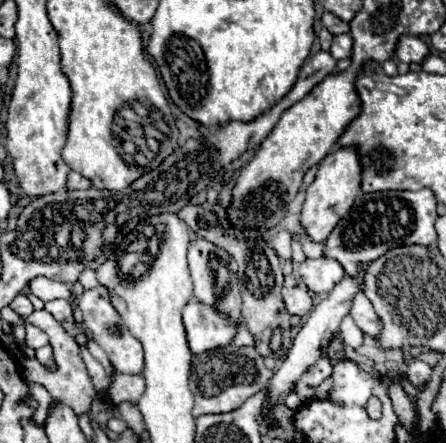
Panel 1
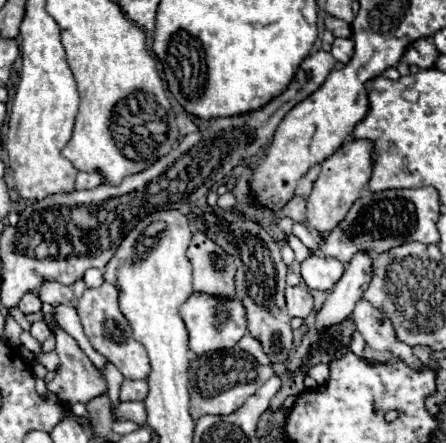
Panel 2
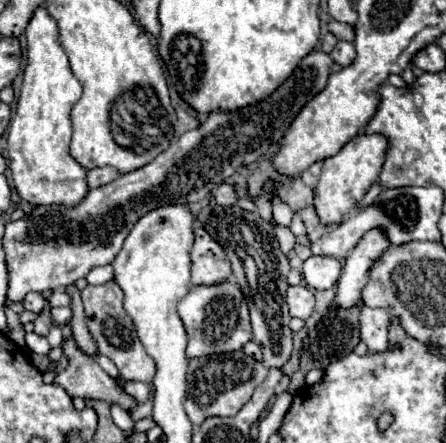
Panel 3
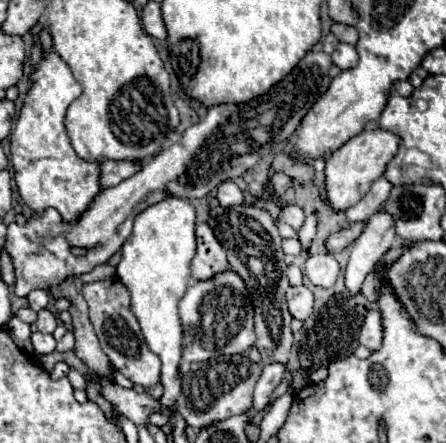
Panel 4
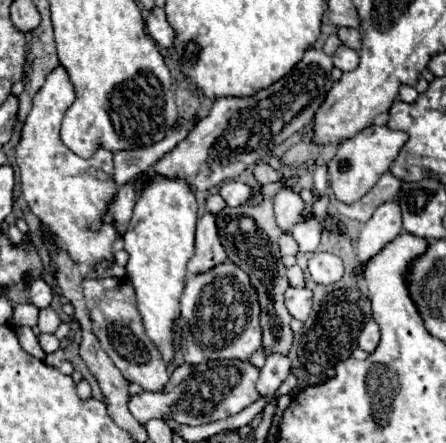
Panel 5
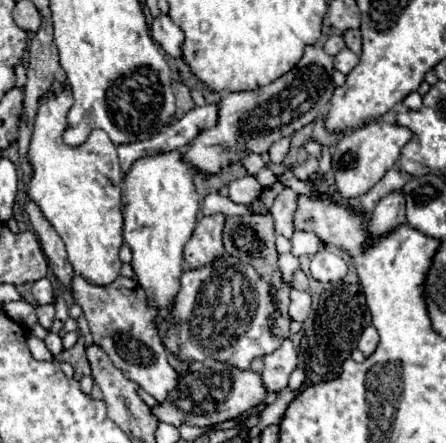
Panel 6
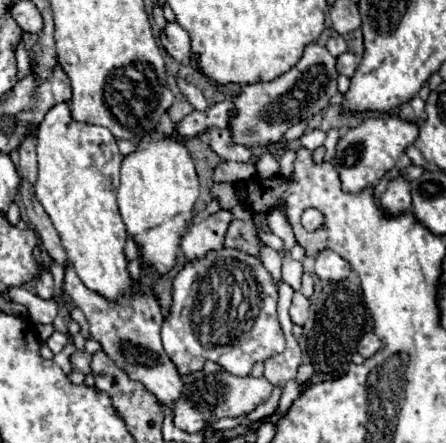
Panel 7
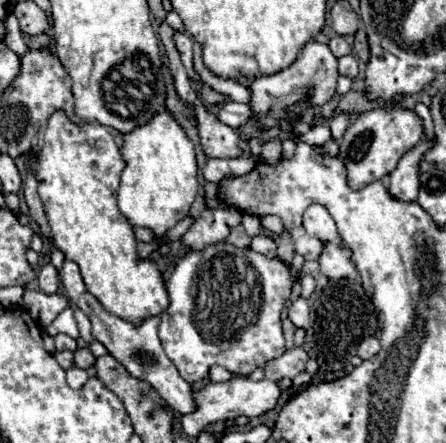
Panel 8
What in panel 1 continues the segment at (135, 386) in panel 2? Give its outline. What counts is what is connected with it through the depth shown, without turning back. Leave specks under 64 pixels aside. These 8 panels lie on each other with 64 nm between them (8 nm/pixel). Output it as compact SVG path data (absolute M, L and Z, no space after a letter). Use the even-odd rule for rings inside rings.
M116 370L112 372L110 388L108 388L108 400L112 404L120 404L120 402L136 404L140 392L144 392L144 378L140 374L120 374Z

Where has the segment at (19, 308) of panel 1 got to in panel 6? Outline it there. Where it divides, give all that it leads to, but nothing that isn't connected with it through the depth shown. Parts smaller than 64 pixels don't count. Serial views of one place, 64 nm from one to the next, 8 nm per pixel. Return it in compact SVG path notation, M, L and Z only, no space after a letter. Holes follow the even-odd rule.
M40 278L32 286L32 294L36 304L50 304L52 302L52 284L46 278Z

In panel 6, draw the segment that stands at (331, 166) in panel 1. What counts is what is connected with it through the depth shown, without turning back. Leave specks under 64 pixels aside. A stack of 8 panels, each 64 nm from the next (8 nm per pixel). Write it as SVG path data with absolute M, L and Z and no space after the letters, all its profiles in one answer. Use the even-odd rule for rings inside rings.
M380 120L368 122L362 128L346 134L338 144L332 156L332 172L336 178L336 190L344 200L354 200L366 194L384 174L390 170L400 158L400 150L404 144L412 140L412 132L408 128L396 128L396 124L386 124Z

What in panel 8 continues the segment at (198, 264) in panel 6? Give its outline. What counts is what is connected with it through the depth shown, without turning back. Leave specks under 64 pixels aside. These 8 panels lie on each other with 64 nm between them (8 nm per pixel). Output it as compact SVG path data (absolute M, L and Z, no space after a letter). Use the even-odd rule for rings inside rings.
M204 210L194 226L182 236L182 244L188 250L204 250L206 246L224 242L228 232L242 222L242 214L238 210Z

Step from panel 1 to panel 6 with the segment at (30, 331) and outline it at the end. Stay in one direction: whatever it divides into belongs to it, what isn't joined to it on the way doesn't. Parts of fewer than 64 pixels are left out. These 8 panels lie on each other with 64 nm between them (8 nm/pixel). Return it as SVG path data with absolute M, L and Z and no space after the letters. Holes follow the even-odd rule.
M46 304L46 306L36 306L36 314L38 314L38 322L42 328L50 330L52 328L52 322L54 322L54 304Z

